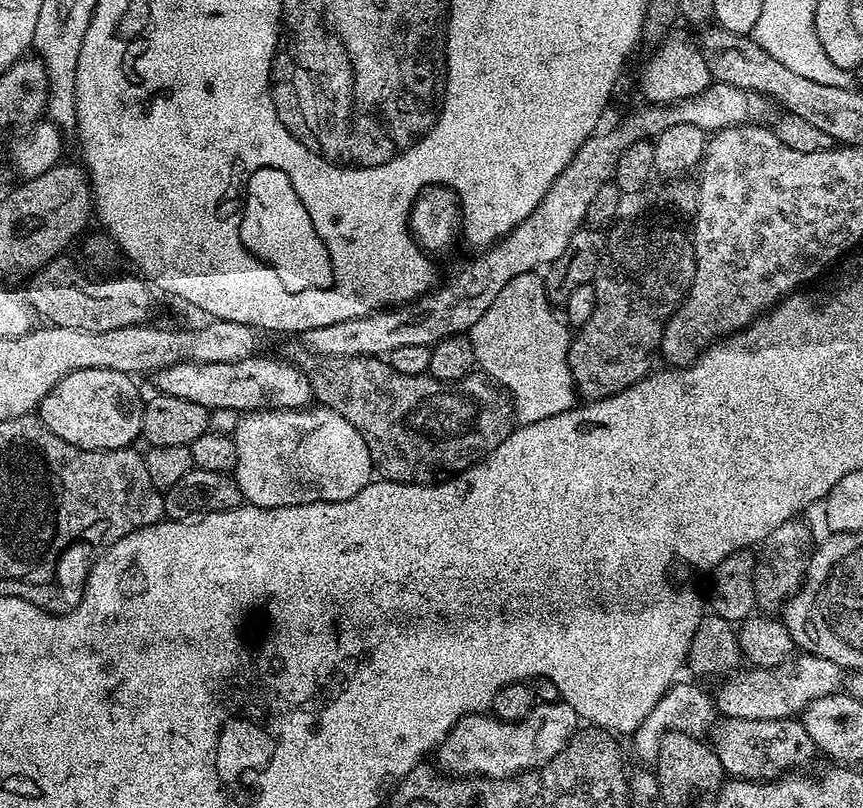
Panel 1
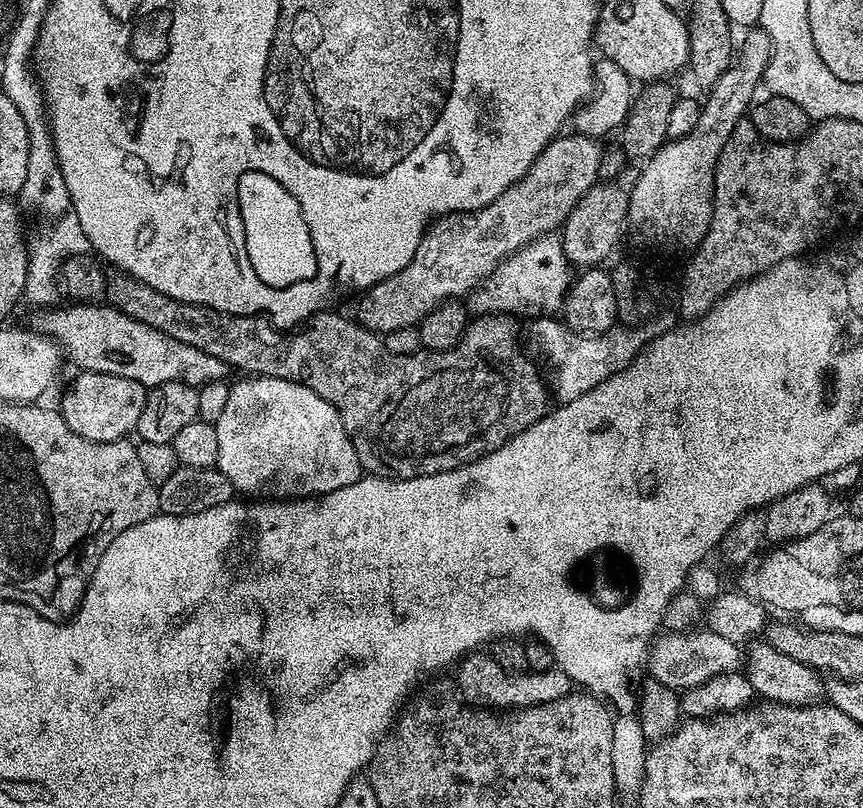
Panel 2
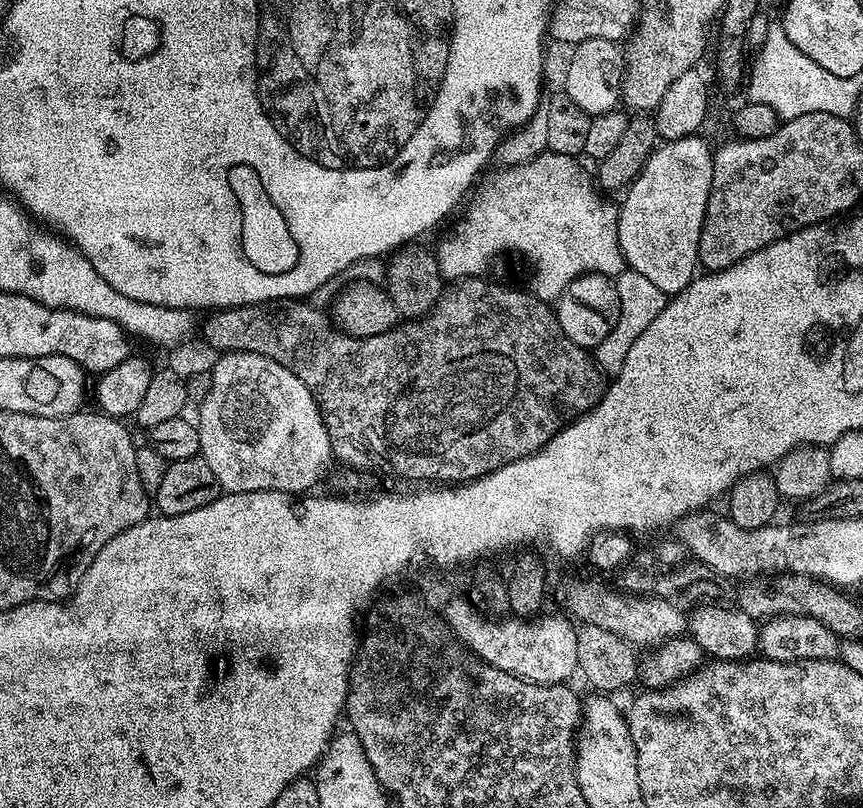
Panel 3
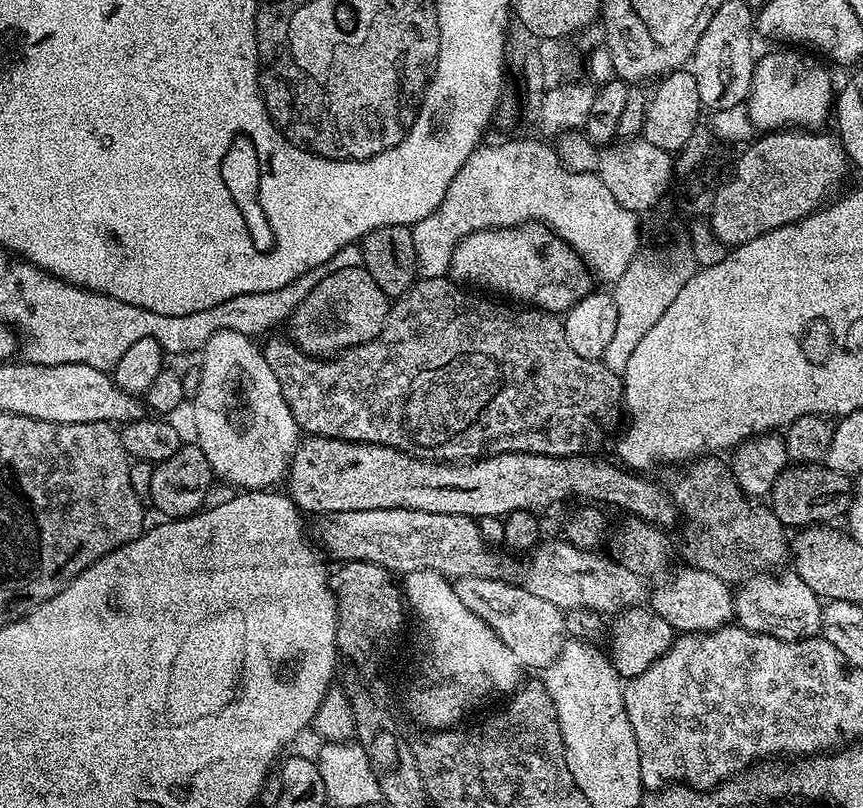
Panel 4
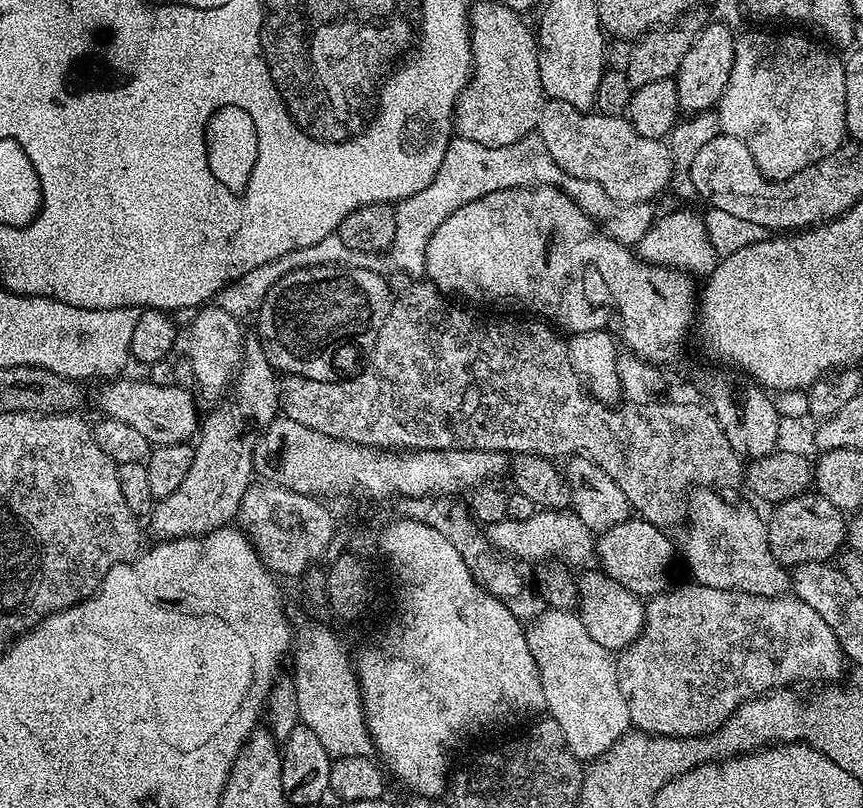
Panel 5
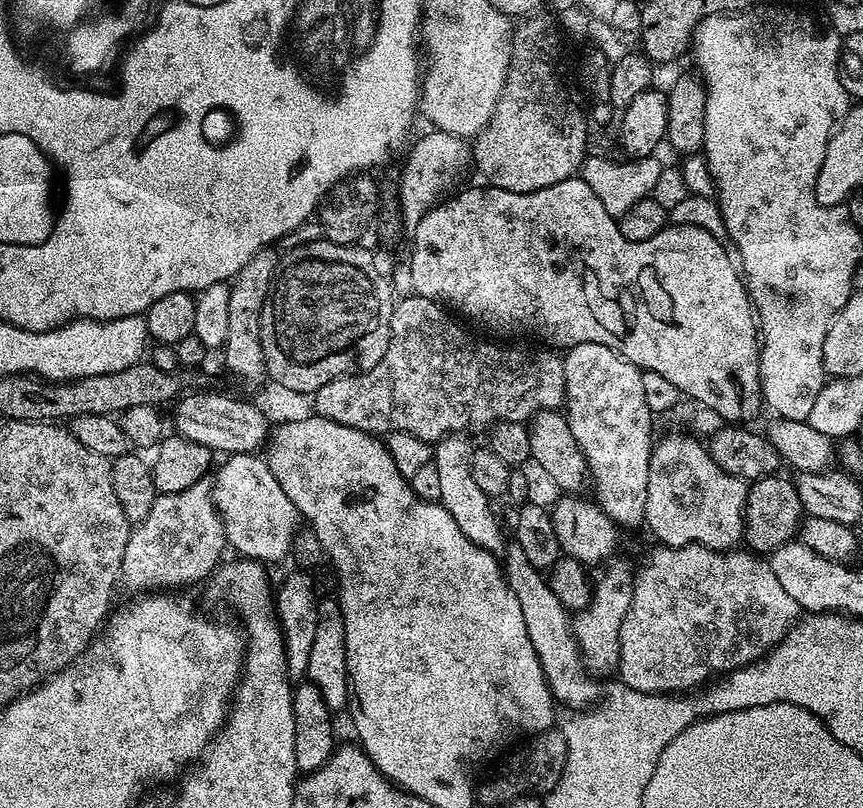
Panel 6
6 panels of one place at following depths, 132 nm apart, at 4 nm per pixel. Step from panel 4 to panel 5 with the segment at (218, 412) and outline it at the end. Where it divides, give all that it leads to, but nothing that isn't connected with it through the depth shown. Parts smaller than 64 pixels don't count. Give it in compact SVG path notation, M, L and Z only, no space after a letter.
M204 306L193 315L192 323L187 325L186 357L193 363L194 378L199 391L204 391L204 396L208 400L217 399L216 401L219 401L225 395L226 389L236 375L237 368L240 367L240 357L244 351L240 324L241 321L237 317L226 314L226 310L222 310L220 307Z

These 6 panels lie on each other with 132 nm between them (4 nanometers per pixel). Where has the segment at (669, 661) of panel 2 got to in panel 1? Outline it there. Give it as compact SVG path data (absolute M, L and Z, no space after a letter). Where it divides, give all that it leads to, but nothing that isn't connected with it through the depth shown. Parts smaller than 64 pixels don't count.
M799 653L786 659L775 668L753 667L747 669L745 676L730 678L714 696L717 711L724 716L740 719L784 719L795 717L806 707L821 697L828 697L839 693L846 682L844 670L829 659L808 653Z

